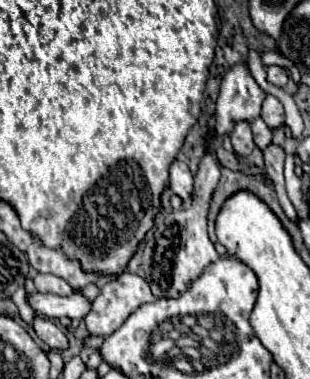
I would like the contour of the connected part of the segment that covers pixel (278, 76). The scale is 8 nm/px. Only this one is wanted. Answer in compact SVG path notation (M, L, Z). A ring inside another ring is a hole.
M268 66L266 72L268 72L268 82L270 82L270 84L280 86L280 88L286 86L286 82L288 82L288 74L284 72L284 68L280 68L280 66Z

